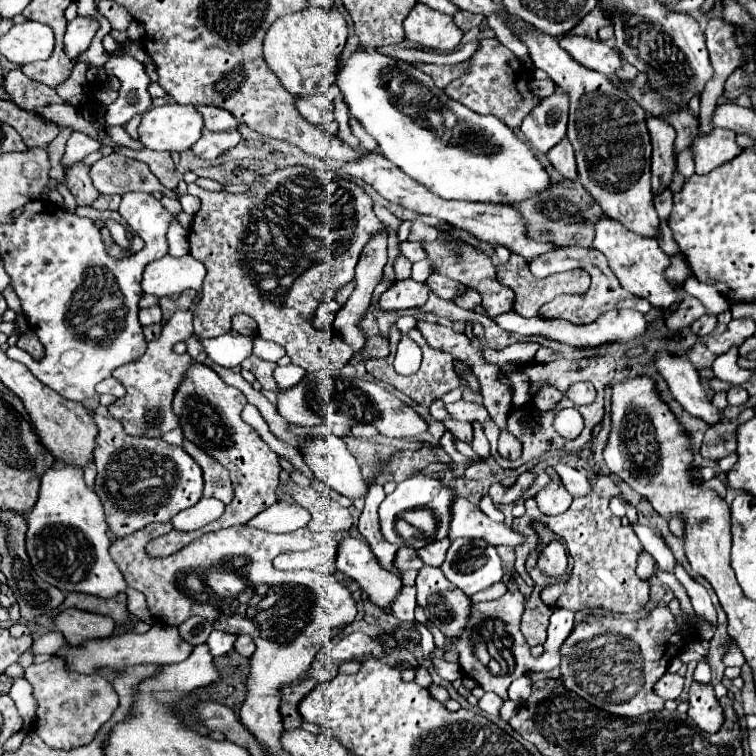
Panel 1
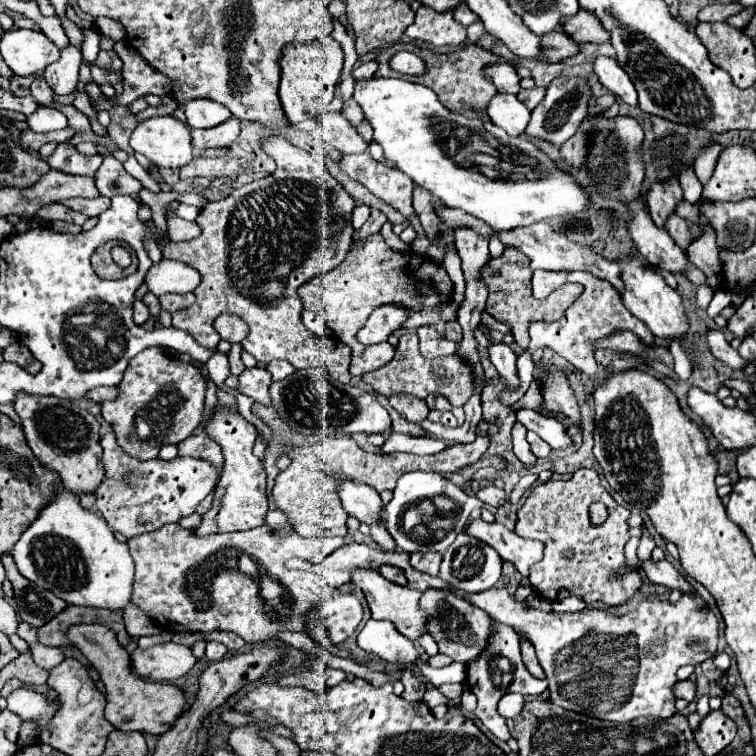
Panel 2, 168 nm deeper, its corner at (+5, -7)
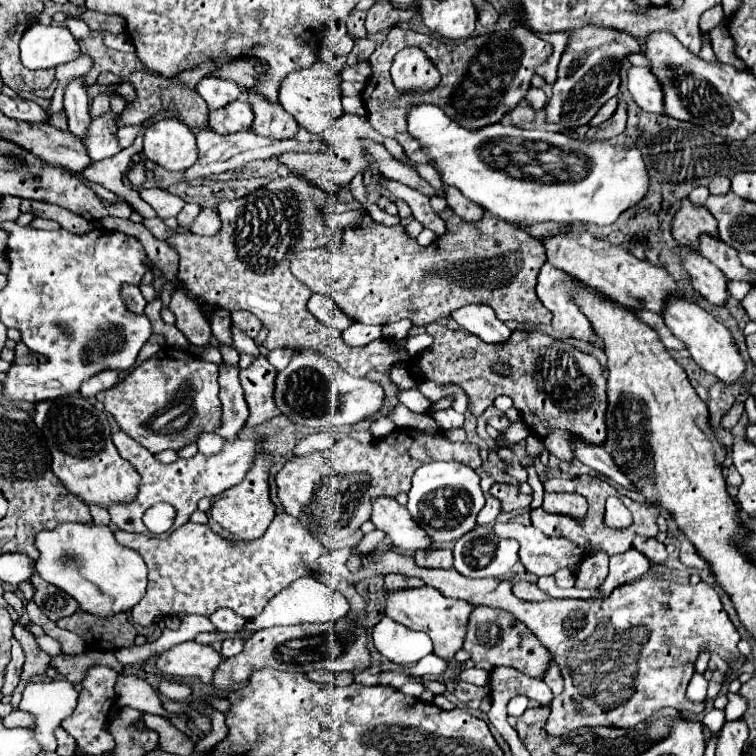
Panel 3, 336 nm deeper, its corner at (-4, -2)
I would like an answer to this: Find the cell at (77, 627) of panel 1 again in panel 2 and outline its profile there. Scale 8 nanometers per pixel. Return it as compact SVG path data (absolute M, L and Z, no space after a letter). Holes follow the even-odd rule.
M78 624L66 630L66 636L74 648L78 648L86 660L96 668L106 688L106 720L118 730L138 730L148 734L164 734L180 718L186 706L184 692L174 684L146 682L132 674L128 652L114 636L114 630L100 624Z

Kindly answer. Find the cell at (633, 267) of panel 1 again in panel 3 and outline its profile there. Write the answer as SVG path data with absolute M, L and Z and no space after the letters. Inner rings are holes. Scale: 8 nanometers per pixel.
M671 297L671 299L667 299L667 309L663 313L663 319L665 319L667 327L673 331L673 335L687 343L687 351L691 353L693 361L701 369L713 373L723 383L735 383L735 381L739 381L745 375L747 361L741 357L733 335L709 311L697 307L695 303L687 301L687 299Z

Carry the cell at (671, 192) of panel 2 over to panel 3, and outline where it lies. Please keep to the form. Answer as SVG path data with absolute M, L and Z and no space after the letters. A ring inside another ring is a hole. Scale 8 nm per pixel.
M683 199L681 209L673 217L673 237L679 245L697 251L699 235L711 235L719 239L717 221L705 207L693 207L689 199Z

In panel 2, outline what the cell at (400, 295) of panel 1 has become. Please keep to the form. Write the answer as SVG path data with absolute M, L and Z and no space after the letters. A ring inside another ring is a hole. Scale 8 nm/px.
M384 304L384 306L378 306L366 326L358 332L358 340L362 344L378 344L378 342L384 342L388 340L388 336L398 330L410 316L410 310L408 308L398 308L398 304Z

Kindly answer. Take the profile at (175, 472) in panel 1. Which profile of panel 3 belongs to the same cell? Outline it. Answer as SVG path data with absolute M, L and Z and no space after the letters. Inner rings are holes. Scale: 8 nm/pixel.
M117 431L113 435L113 443L115 443L119 455L125 457L135 467L135 471L141 475L141 489L139 489L139 497L135 499L135 503L109 507L111 521L123 531L143 533L143 535L149 535L149 537L153 537L153 533L141 521L143 513L149 507L153 507L159 501L171 503L177 509L177 519L173 523L173 531L189 521L189 517L197 509L197 501L201 497L215 497L215 495L223 493L225 489L231 489L233 485L239 485L245 479L247 471L251 469L251 463L255 461L255 457L261 453L261 437L255 435L251 439L235 439L233 443L227 441L223 445L223 451L219 455L213 455L213 457L205 457L205 455L197 453L191 459L177 459L175 463L163 465L147 449L143 449L137 441L127 437L123 431Z

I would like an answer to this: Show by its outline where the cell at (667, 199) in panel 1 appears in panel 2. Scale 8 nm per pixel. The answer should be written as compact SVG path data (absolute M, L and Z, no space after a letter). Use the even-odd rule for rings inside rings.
M670 214L668 216L668 220L666 220L666 232L674 238L674 242L680 246L680 248L688 248L688 244L692 242L692 234L690 234L690 230L688 230L688 226L686 226L686 222L680 218L680 216L676 216L676 214Z

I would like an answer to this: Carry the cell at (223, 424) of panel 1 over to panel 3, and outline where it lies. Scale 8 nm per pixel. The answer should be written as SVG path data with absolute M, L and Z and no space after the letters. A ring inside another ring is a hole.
M261 453L255 459L255 463L249 469L243 483L223 491L221 495L225 495L225 497L213 499L213 505L207 512L208 524L213 532L227 539L227 541L231 541L231 543L239 543L239 541L259 539L267 531L269 523L275 517L275 505L269 499L269 485L267 485L271 463L273 461L265 453ZM215 527L219 527L219 529L215 529Z

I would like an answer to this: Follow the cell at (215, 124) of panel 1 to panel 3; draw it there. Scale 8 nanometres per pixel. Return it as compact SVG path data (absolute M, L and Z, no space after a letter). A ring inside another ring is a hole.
M207 77L201 79L195 87L195 91L207 101L209 109L225 107L227 103L241 97L241 87L231 79L219 79L219 77Z

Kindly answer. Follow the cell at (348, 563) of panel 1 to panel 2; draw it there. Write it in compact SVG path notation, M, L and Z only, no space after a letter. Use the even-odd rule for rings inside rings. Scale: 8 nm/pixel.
M358 568L358 570L354 570L354 576L350 578L350 582L364 592L374 620L390 620L394 626L398 626L398 632L402 632L402 636L406 636L412 642L420 634L426 632L424 630L426 614L418 610L418 598L420 598L422 592L406 588L406 586L396 586L394 582L382 578L380 572L374 570L374 568Z

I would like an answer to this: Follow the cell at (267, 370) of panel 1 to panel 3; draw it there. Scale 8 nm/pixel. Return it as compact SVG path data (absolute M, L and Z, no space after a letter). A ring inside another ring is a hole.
M261 353L251 367L241 369L239 379L245 389L245 401L249 405L249 419L245 427L257 427L271 417L277 417L277 405L273 401L273 389L275 389L275 367L269 365L265 355Z

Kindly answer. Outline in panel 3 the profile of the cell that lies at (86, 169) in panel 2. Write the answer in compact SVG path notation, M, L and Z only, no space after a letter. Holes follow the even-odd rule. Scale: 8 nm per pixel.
M107 111L105 115L93 119L93 123L89 127L89 133L83 141L91 159L101 161L101 159L113 157L121 151L121 147L115 139L115 131L119 129L117 119L119 119L119 113L113 113L113 111Z

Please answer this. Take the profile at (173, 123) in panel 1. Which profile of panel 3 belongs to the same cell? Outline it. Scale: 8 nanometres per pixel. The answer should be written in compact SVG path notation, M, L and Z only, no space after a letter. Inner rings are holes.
M177 119L153 121L143 133L143 155L169 171L185 171L197 161L195 135Z

